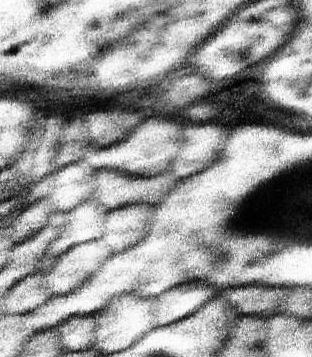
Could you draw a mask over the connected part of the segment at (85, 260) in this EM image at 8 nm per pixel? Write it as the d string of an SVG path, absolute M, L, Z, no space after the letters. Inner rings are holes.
M106 240L81 243L72 248L64 258L46 274L50 290L56 297L73 294L89 284L112 258L112 248Z

